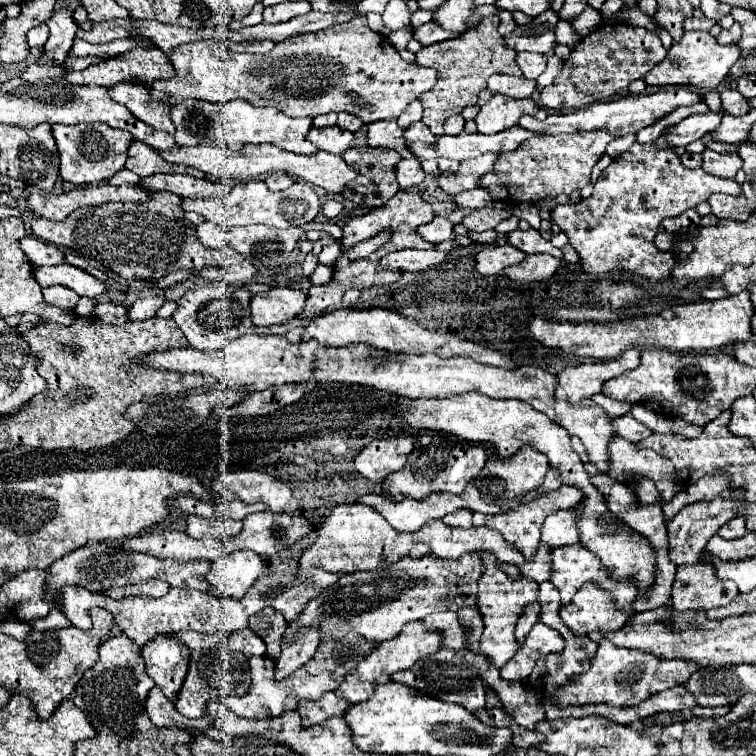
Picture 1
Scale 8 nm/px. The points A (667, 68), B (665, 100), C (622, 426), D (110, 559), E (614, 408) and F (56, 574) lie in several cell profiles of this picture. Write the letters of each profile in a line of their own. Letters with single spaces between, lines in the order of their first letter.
A
B
C
D F
E

